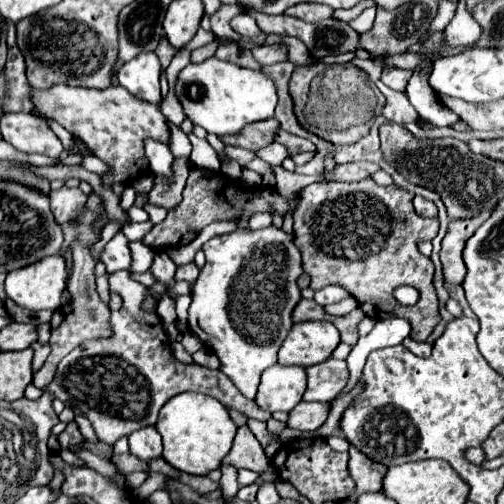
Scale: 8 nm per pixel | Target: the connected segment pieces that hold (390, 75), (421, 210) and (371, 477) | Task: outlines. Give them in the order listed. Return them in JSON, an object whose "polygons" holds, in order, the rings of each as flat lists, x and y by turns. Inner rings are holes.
{"polygons":[[[385,68,383,74,381,74,381,80,383,80,389,88,399,90,399,92,405,92,405,86,407,86,409,76,411,76,411,70,395,70,395,68,389,70,389,68]],[[415,196,415,198,413,198,413,204,415,204,415,212,417,212,419,216,425,216,425,218,437,216,437,206,435,206,433,202,425,200,423,196]],[[349,446,349,472,357,484,357,492,377,492,381,490,381,480,387,472,387,466,369,460,363,452]]]}

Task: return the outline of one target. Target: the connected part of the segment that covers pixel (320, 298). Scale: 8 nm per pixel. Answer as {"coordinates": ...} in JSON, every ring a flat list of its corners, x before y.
{"coordinates":[[327,286,327,288,321,288,321,290,315,292,315,302,319,306,327,306,327,304,339,302,339,300,343,300,347,296,351,296,351,294,345,288,341,288,341,286]]}

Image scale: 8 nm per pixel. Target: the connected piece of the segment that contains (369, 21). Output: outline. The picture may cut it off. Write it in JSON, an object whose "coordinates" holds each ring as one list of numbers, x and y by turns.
{"coordinates":[[369,6,369,8,365,8,365,10,361,12,359,18,351,20,349,26,355,28,357,32,367,32,367,30,373,26,373,20,375,20,375,6]]}

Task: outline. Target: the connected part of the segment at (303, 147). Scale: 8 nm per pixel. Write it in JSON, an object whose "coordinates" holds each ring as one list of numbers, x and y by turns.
{"coordinates":[[277,130,277,136,273,138,275,142,283,144,287,150,289,150,289,156,295,156,299,152,307,152,307,150,315,150,313,142,307,140,307,138,299,138,299,136,293,136,285,130]]}

